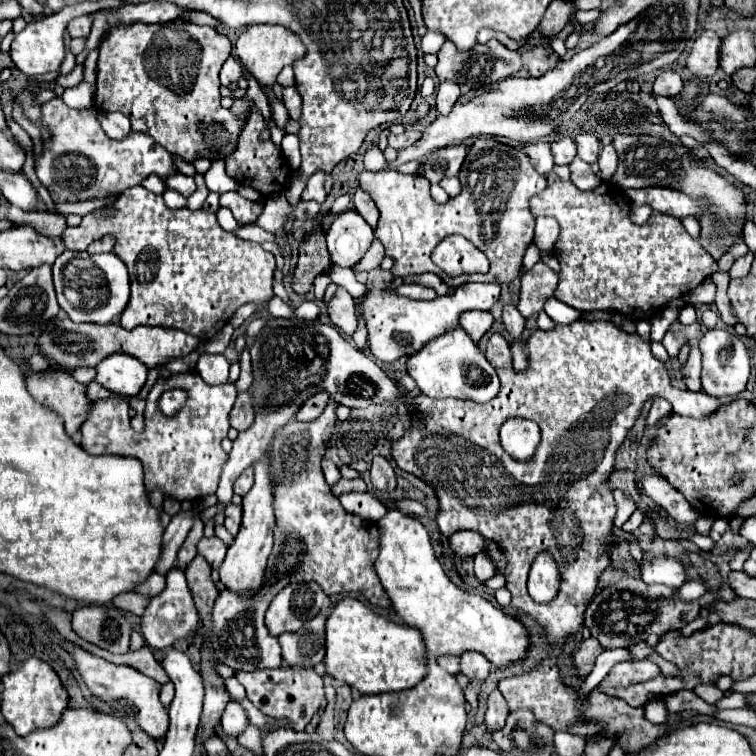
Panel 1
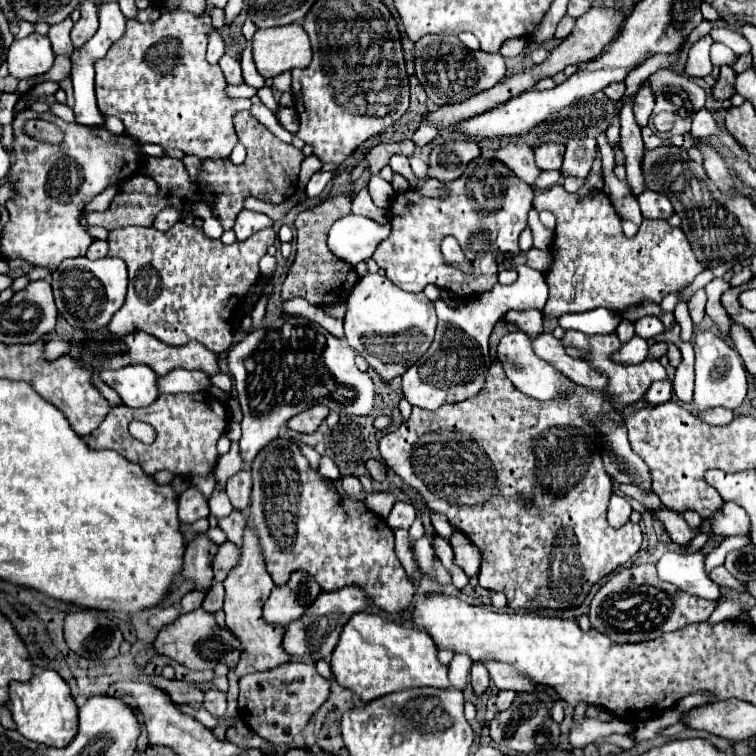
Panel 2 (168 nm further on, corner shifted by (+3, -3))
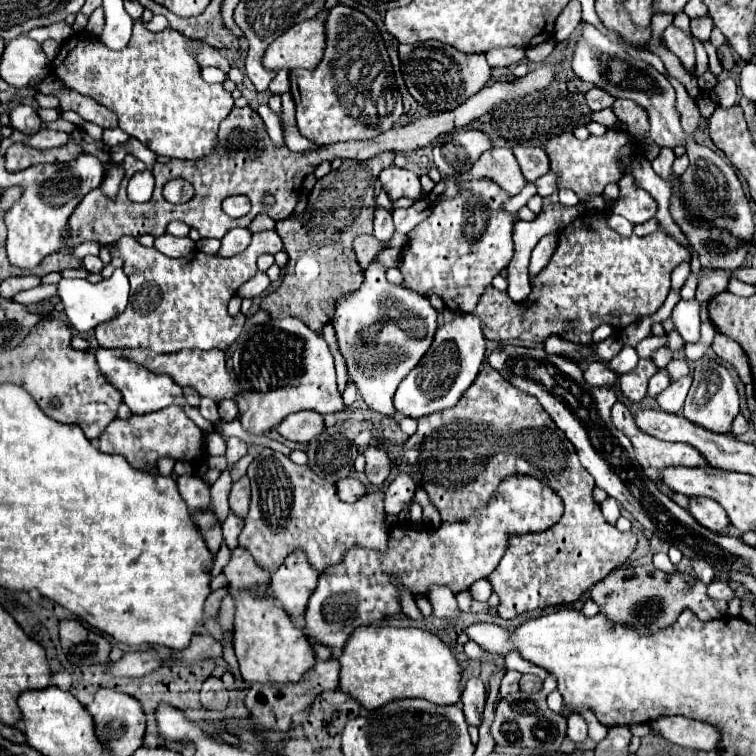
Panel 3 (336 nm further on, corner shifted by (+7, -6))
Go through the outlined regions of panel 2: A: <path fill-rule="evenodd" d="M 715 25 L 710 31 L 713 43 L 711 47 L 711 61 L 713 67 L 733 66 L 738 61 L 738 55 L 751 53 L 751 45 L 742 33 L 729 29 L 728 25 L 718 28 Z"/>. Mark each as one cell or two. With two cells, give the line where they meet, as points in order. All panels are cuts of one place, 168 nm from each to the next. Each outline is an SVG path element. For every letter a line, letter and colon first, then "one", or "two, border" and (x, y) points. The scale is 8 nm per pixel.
A: two, border (713, 41), (718, 40), (725, 43), (737, 55)

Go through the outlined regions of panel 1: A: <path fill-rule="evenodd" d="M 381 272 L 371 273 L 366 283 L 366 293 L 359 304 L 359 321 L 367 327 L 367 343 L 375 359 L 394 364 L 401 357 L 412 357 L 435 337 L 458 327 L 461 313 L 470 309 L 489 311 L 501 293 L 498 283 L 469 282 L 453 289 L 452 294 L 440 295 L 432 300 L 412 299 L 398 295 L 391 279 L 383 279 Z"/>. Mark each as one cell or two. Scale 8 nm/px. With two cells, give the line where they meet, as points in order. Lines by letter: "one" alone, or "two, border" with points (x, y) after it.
A: one

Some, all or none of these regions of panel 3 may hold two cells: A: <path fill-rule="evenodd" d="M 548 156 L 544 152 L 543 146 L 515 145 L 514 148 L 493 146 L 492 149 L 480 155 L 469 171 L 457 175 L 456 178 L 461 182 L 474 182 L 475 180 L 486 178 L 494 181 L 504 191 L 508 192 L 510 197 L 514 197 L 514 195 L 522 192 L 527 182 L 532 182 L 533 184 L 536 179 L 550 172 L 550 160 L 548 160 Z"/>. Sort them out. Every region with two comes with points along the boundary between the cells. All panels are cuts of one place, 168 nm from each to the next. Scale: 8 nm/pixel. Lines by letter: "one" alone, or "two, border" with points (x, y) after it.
A: two, border (512, 148), (513, 157), (521, 174), (527, 181)

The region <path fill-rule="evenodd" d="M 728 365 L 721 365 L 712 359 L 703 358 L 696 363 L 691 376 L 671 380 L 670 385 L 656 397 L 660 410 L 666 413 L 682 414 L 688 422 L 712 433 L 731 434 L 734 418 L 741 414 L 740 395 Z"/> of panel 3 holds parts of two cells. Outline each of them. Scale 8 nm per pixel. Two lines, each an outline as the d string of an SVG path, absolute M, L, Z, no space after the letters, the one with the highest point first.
M703 358L692 371L693 383L681 411L688 422L712 433L731 434L734 418L741 414L740 395L728 365L721 365L712 359Z
M693 376L671 380L670 385L656 397L660 410L666 413L681 414L689 389L693 383Z

